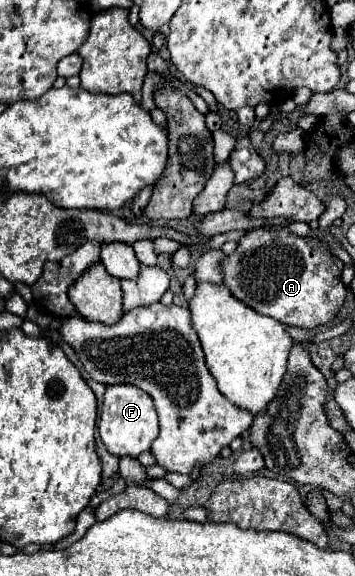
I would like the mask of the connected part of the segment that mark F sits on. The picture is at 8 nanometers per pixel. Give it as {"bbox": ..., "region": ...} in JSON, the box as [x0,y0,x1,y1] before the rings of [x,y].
{"bbox":[98,385,158,459],"region":[[[108,385],[102,403],[98,433],[112,455],[138,459],[144,451],[150,451],[152,441],[158,437],[158,415],[152,397],[134,385]]]}

